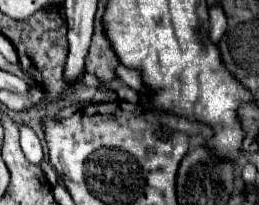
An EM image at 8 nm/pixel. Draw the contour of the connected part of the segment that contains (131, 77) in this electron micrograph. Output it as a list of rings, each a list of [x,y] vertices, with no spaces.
[[[119,65],[116,68],[116,76],[121,79],[129,87],[139,91],[143,88],[143,82],[139,71],[126,68],[123,65]]]

